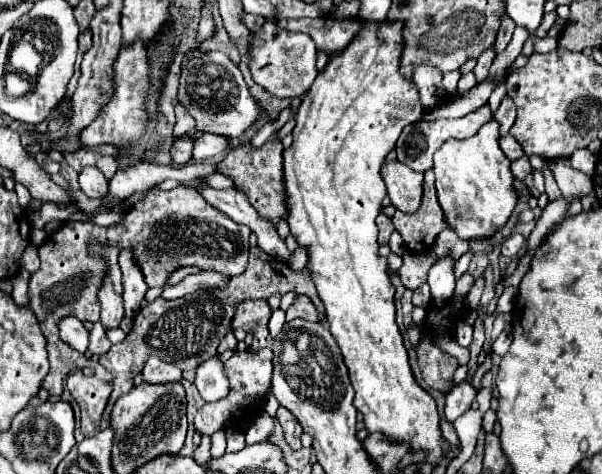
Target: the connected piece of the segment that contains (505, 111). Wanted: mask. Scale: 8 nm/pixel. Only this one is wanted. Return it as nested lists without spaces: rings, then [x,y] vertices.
[[[504,96],[502,98],[502,104],[494,112],[494,120],[500,124],[500,134],[506,136],[508,130],[512,128],[512,124],[514,124],[514,120],[516,120],[516,106],[510,100],[510,96]]]

